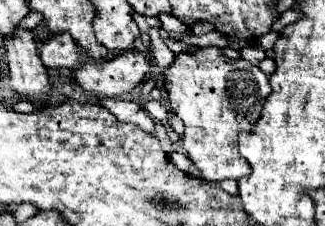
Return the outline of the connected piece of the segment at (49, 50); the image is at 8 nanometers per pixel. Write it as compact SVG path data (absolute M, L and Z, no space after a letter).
M58 33L40 47L40 59L46 67L76 69L80 65L80 57L82 53L70 33Z

